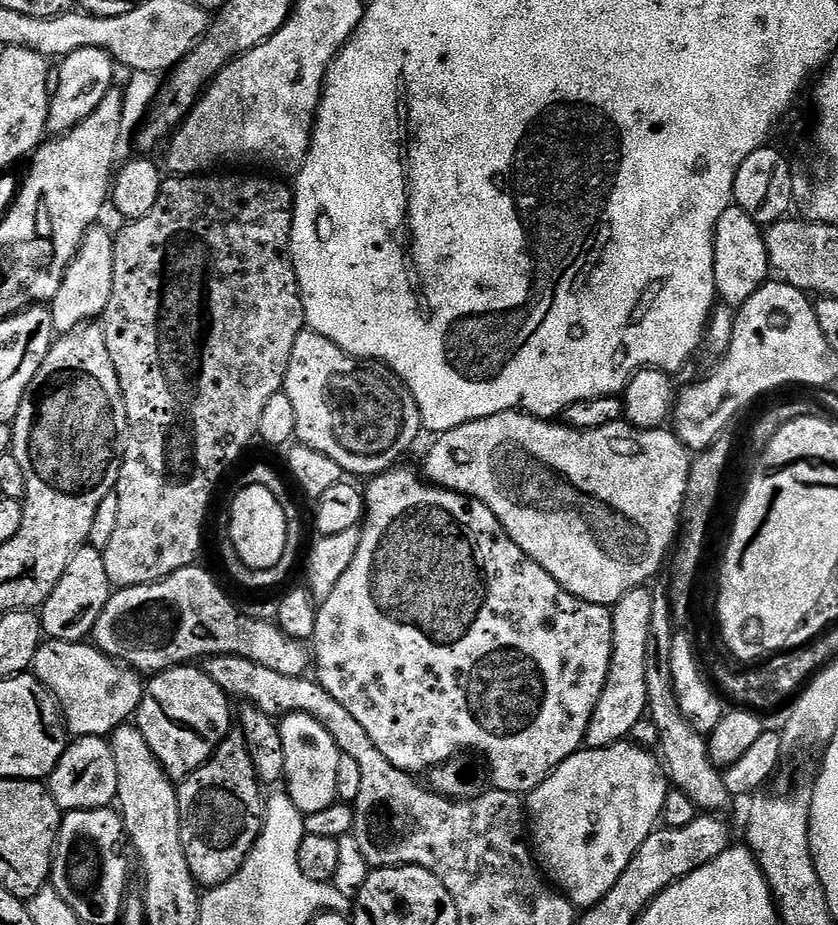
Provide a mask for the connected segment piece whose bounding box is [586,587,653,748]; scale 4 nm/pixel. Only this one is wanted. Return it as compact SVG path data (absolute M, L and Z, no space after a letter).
M647 587L635 588L630 590L630 594L623 596L618 603L611 609L612 613L612 661L610 662L610 674L606 678L606 686L602 690L602 698L598 698L598 706L594 706L594 714L590 718L590 726L588 727L588 735L586 737L587 747L590 748L608 748L611 744L619 744L627 741L628 736L640 724L640 719L645 719L648 710L648 695L646 694L646 650L650 642L650 606L652 605L653 593Z

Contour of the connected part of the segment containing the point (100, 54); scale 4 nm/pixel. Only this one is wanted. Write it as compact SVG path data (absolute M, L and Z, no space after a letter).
M83 48L74 50L59 61L60 73L55 73L54 87L48 101L48 129L52 134L63 134L74 126L78 126L94 110L98 110L98 102L106 98L106 94L114 87L112 80L118 73L117 65L105 48Z

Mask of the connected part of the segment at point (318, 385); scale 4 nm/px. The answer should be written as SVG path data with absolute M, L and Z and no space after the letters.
M311 330L300 332L294 350L290 350L282 390L294 405L295 439L318 450L318 454L326 454L326 458L334 458L349 477L371 478L397 467L403 461L400 459L411 450L412 440L418 439L422 433L418 402L393 368L376 360L357 360L330 342L330 338L322 338L322 334Z

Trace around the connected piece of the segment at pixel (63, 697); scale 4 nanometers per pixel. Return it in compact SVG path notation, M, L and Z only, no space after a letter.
M45 639L40 645L38 654L34 654L30 672L51 690L52 696L59 702L60 714L64 717L64 723L73 737L111 737L114 730L118 730L135 717L137 710L140 709L146 687L145 677L141 673L137 672L135 668L130 668L128 665L112 659L92 642Z

